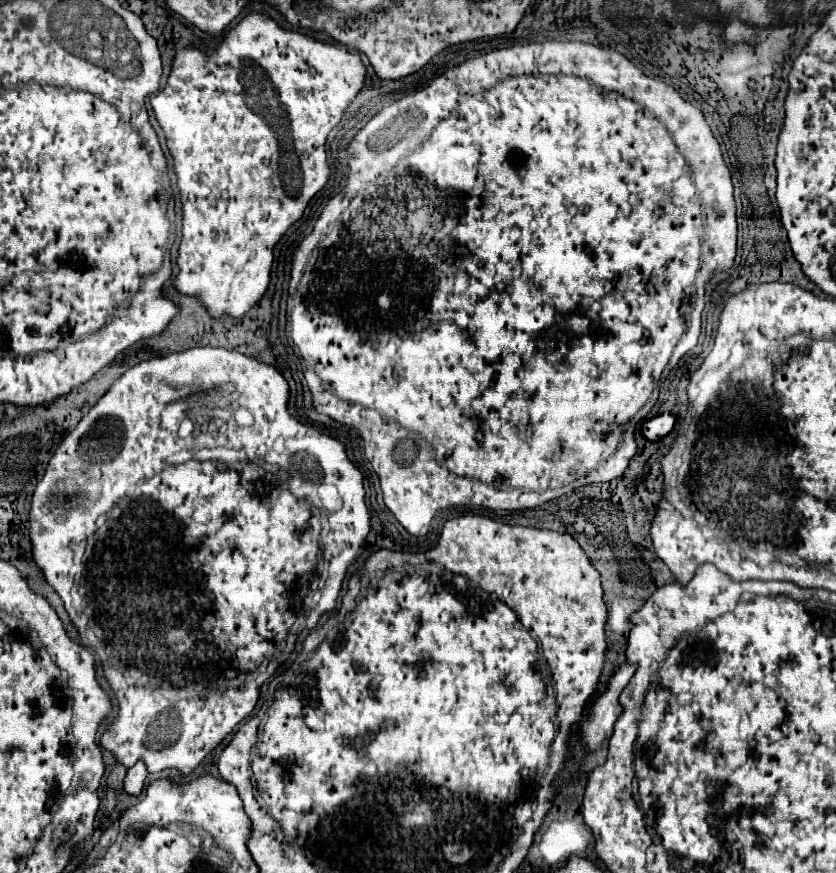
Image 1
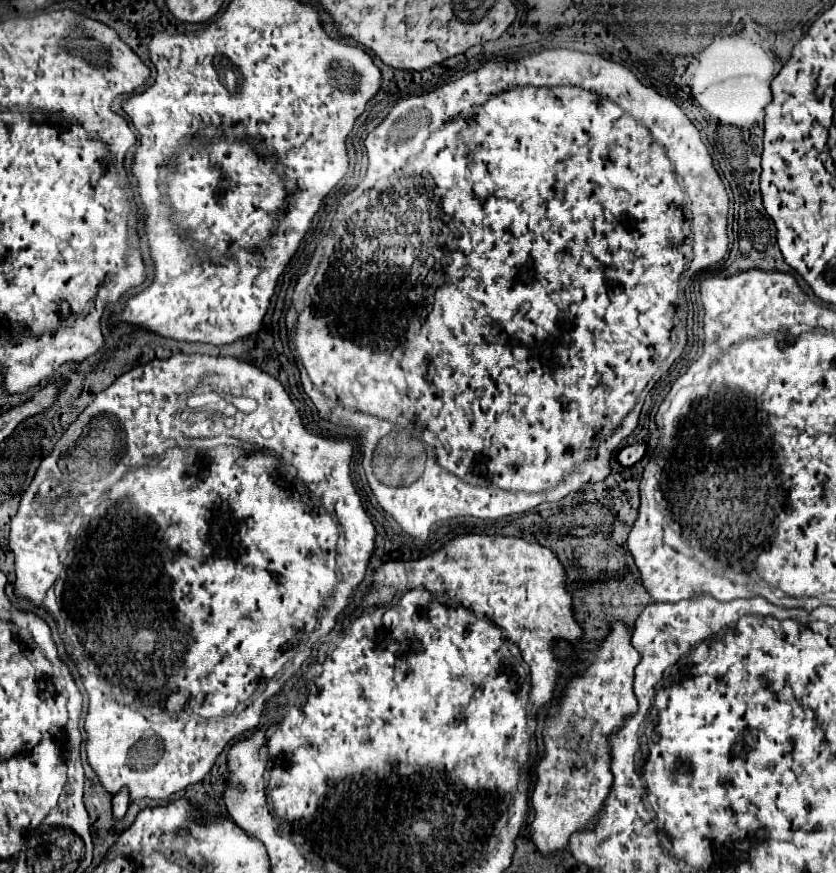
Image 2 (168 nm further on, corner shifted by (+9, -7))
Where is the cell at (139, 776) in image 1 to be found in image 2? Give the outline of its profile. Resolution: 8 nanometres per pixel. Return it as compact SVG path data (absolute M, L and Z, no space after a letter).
M123 787L119 793L113 795L113 817L121 819L125 815L127 807L129 807L129 789Z

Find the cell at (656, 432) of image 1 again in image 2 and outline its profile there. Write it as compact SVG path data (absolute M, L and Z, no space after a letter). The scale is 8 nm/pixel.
M641 441L641 443L633 443L633 445L623 447L623 449L619 451L617 459L619 459L621 465L629 467L629 465L635 465L635 463L645 455L645 451L647 451L647 443L645 443L645 441Z

